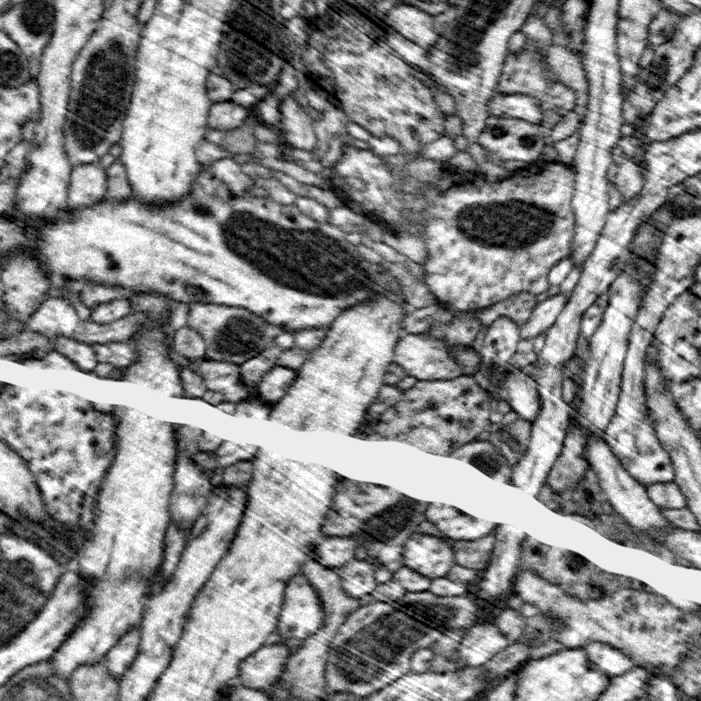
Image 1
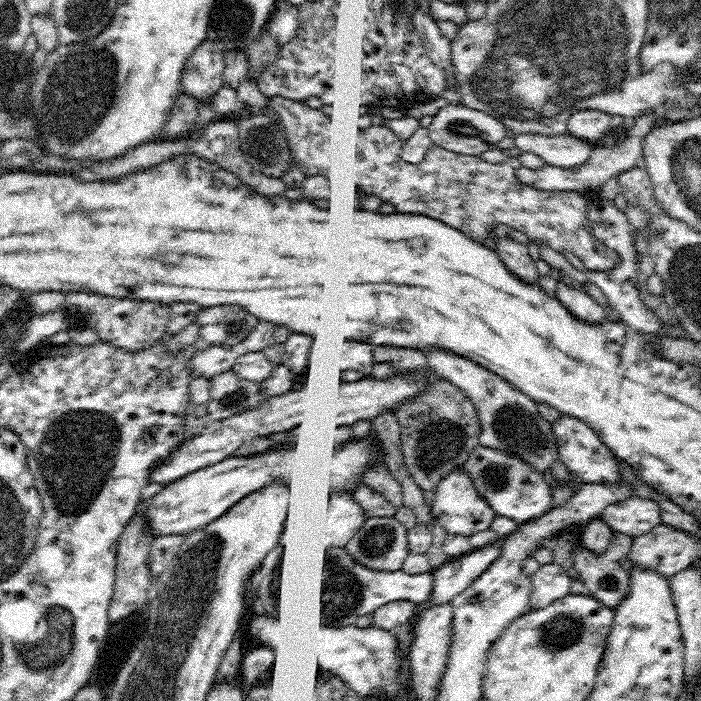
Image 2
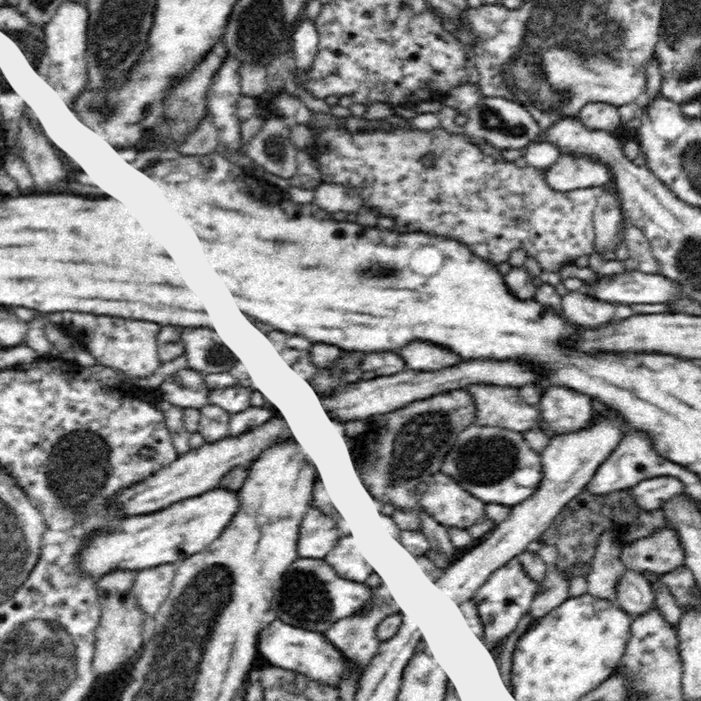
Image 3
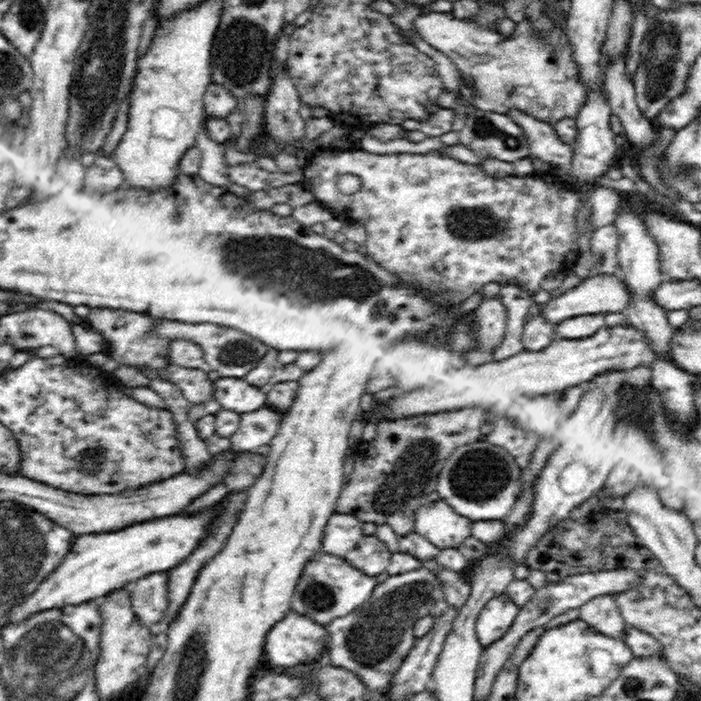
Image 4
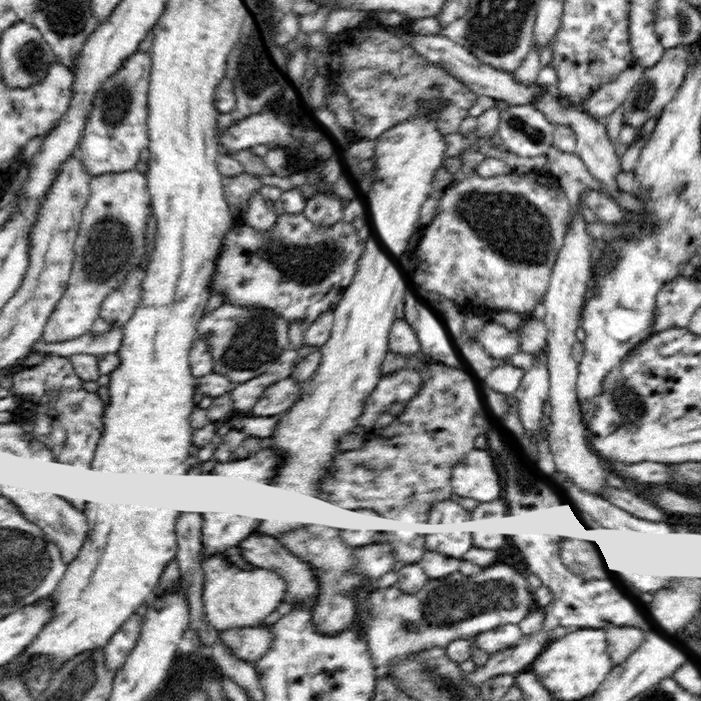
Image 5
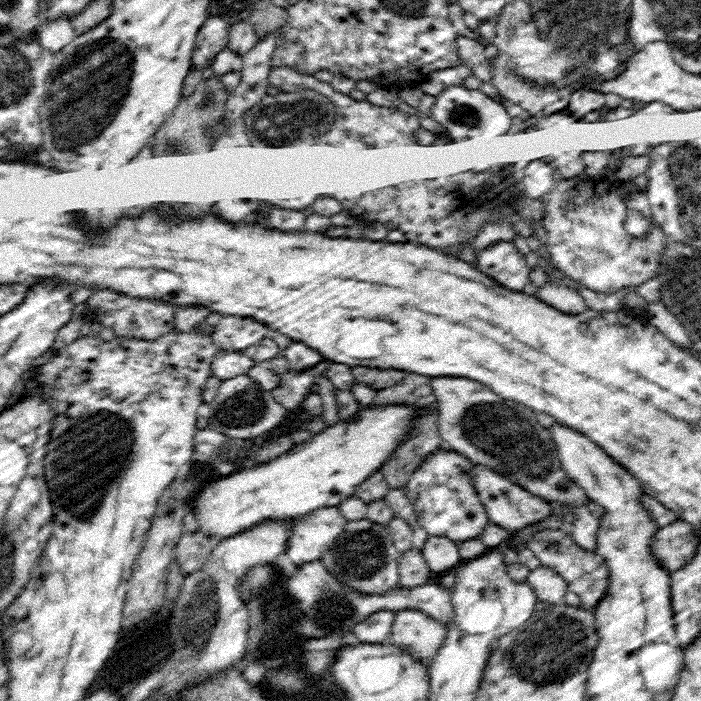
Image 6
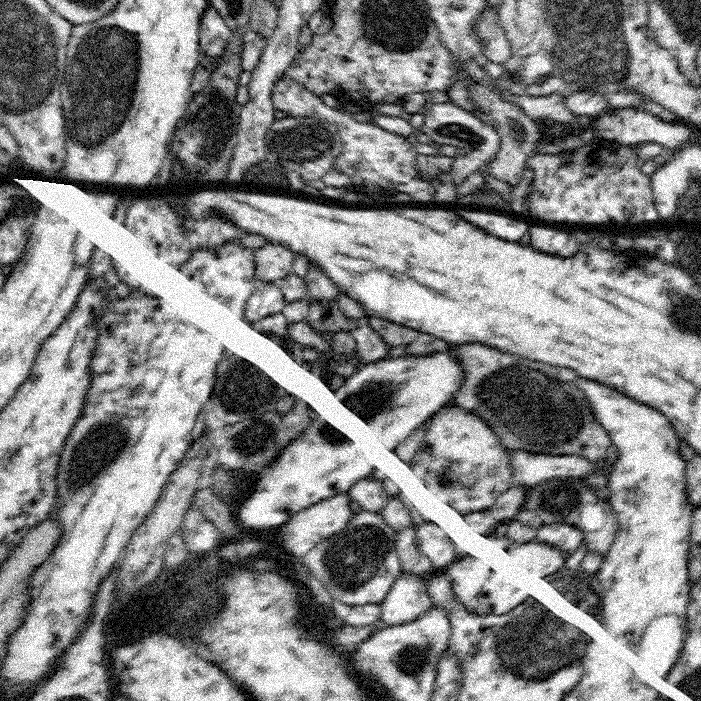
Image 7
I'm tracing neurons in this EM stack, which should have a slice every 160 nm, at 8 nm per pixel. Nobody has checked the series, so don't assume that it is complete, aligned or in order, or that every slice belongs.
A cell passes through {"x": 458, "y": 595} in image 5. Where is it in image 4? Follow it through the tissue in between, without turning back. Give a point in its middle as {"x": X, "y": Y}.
{"x": 373, "y": 641}

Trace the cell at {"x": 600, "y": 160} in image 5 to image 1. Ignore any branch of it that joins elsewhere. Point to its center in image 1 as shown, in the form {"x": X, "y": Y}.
{"x": 629, "y": 180}

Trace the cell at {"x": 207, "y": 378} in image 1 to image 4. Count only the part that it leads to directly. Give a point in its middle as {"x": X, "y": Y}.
{"x": 232, "y": 394}

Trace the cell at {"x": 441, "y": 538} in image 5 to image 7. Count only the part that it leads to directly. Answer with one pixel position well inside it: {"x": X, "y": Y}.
{"x": 460, "y": 465}

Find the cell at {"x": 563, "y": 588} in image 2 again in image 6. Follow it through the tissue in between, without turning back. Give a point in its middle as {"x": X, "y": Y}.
{"x": 550, "y": 587}

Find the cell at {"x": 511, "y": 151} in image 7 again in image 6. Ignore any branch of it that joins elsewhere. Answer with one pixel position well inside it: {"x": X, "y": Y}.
{"x": 472, "y": 54}

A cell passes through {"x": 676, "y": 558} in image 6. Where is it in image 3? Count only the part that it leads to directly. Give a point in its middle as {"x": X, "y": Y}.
{"x": 662, "y": 553}

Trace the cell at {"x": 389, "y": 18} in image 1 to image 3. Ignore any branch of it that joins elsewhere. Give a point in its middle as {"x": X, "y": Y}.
{"x": 586, "y": 38}

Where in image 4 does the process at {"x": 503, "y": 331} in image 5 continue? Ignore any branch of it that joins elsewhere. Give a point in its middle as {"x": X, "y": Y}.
{"x": 603, "y": 294}

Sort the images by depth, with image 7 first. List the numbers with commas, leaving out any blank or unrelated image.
7, 6, 2, 3, 4, 1, 5

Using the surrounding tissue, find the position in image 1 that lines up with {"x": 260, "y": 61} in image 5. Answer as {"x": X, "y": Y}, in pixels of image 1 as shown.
{"x": 248, "y": 53}

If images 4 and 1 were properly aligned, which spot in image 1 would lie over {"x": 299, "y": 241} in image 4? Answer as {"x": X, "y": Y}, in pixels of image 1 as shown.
{"x": 316, "y": 228}

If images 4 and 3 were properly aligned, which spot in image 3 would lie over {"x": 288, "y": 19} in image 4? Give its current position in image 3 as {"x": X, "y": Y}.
{"x": 312, "y": 8}

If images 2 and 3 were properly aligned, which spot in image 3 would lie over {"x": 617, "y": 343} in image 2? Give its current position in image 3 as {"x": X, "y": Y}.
{"x": 617, "y": 322}

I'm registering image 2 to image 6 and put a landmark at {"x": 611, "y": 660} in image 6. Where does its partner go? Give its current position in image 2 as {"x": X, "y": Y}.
{"x": 619, "y": 638}

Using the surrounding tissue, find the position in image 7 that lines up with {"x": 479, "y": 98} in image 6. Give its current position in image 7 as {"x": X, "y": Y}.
{"x": 477, "y": 123}

